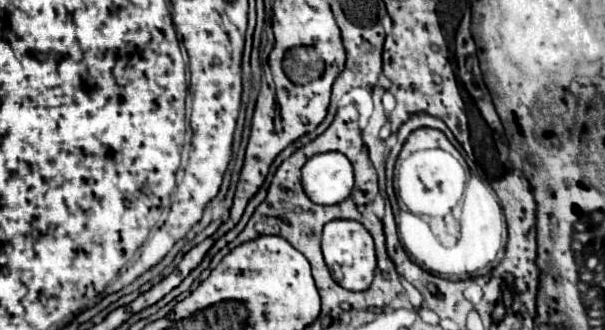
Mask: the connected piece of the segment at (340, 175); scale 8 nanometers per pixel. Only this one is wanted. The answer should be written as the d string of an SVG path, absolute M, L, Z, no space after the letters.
M339 151L311 157L301 171L303 187L353 187L353 167Z

